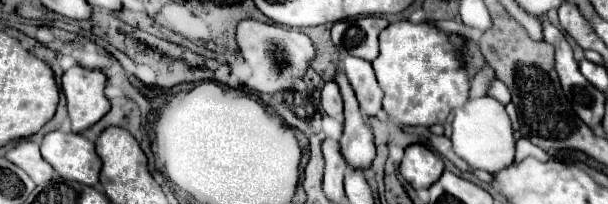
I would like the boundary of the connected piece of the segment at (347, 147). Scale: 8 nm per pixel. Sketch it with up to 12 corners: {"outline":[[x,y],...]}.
{"outline":[[344,72],[336,82],[344,98],[342,156],[352,170],[368,170],[374,136],[360,116]]}

